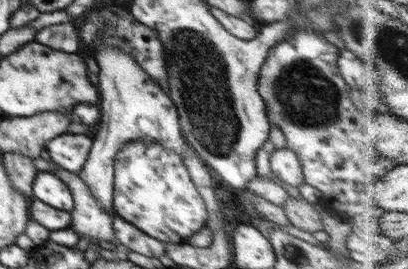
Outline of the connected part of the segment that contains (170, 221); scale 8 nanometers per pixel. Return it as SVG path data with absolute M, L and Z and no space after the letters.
M135 140L121 146L114 162L113 211L153 238L181 245L207 224L207 210L182 157L155 144Z

